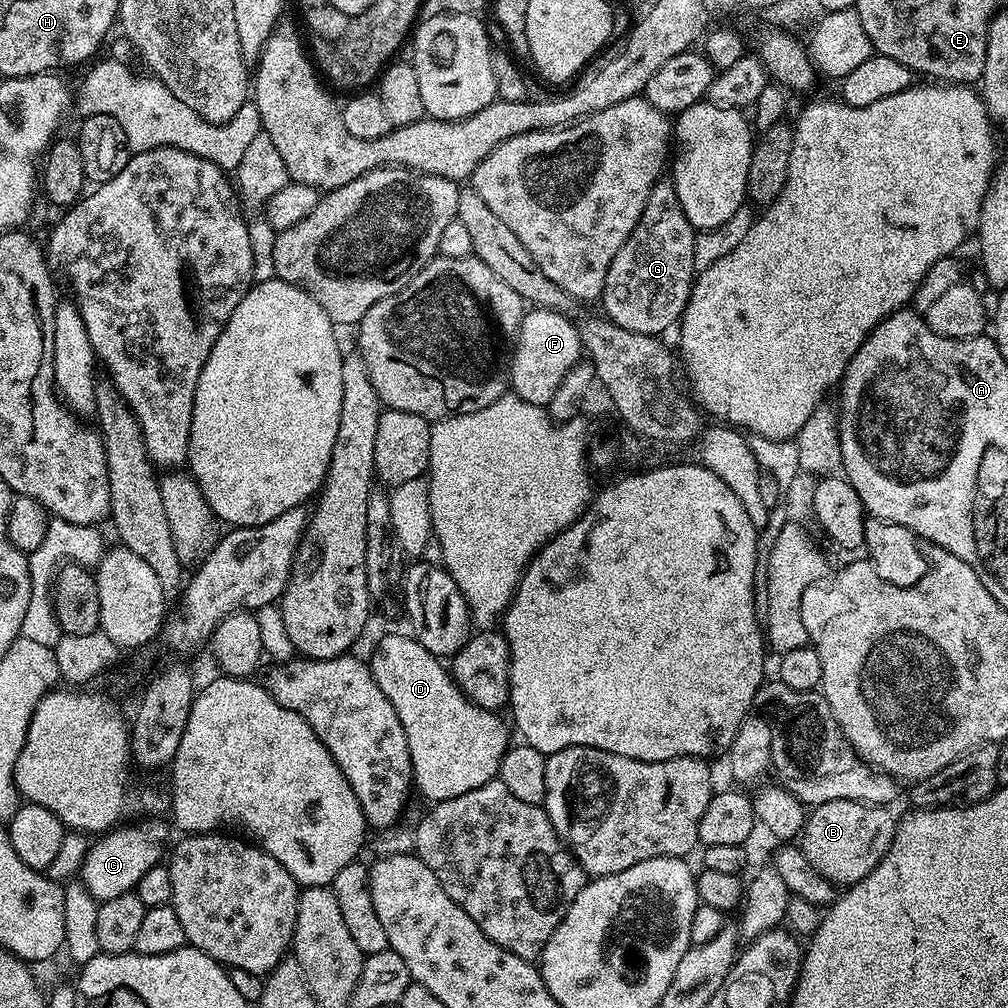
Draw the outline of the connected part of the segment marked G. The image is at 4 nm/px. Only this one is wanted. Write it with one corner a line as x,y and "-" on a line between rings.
661,178
646,198
646,210
638,226
626,238
622,250
614,254
606,282
599,298
604,304
603,315
620,328
632,332
660,336
684,314
693,283
698,275
695,264
695,238
697,229
692,227
682,202
674,190
671,179

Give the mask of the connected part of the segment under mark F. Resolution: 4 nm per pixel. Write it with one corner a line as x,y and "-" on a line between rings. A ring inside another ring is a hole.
533,307
524,313
510,357
510,388
526,402
547,406
567,372
582,360
579,330
566,317
550,308

